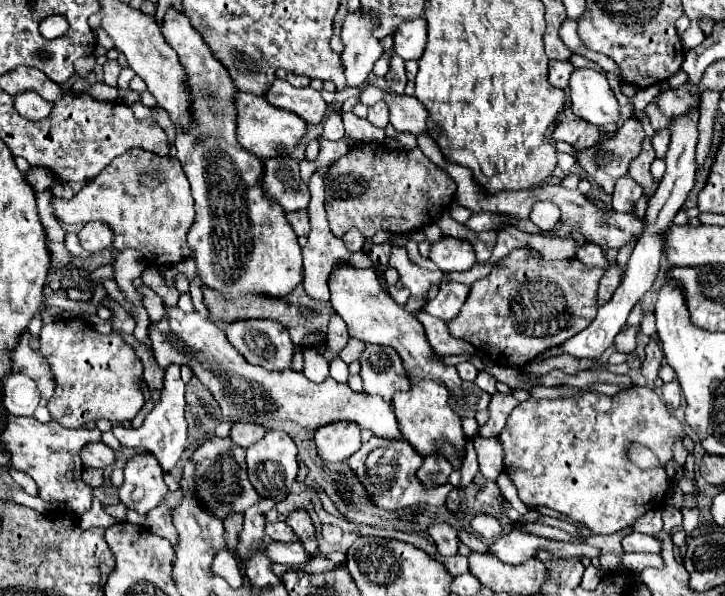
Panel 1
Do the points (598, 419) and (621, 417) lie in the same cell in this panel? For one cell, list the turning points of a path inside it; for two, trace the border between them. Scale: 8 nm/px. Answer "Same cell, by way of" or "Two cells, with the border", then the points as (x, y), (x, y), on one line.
Same cell, by way of (613, 430)

